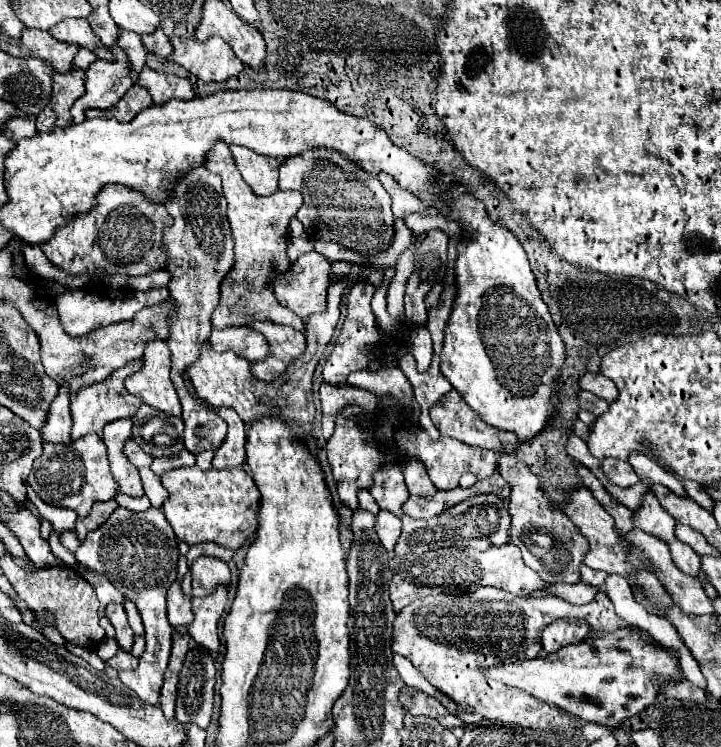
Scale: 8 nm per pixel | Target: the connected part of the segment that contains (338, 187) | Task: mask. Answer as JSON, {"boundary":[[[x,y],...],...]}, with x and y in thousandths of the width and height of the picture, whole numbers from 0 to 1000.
{"boundary":[[[433,199],[399,210],[388,221],[388,253],[411,253],[422,261],[413,293],[436,320],[466,323],[505,341],[535,333],[544,320],[546,290],[541,261],[530,250],[524,234],[510,234],[505,224],[494,224],[494,218],[488,218],[483,207],[472,207],[472,202]]]}

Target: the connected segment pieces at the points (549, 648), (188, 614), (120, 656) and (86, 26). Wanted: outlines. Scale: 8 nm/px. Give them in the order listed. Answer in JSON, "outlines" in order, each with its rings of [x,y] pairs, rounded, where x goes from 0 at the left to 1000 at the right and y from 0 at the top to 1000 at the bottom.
{"outlines":[[[[768,831],[752,847],[752,869],[757,874],[771,874],[777,866],[804,861],[816,850],[816,837],[810,834],[791,834],[791,831]]],[[[250,778],[233,788],[233,831],[239,839],[266,834],[266,799],[252,791]]],[[[165,869],[158,880],[148,885],[157,896],[165,897],[186,897],[191,893],[193,881],[183,878],[179,873]]],[[[89,25],[80,33],[69,39],[72,50],[89,58],[108,58],[111,63],[125,66],[136,79],[155,79],[155,66],[141,60],[139,52],[133,52],[133,44],[128,41],[125,31],[119,25]]]]}

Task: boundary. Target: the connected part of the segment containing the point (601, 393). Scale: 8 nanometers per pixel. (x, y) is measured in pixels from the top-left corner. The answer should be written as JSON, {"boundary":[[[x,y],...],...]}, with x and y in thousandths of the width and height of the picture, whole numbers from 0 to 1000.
{"boundary":[[[813,499],[804,507],[804,518],[813,521],[813,523],[821,523],[824,529],[829,529],[832,534],[838,534],[843,539],[852,539],[854,537],[854,529],[857,529],[854,515],[843,505],[838,505],[832,499]]]}

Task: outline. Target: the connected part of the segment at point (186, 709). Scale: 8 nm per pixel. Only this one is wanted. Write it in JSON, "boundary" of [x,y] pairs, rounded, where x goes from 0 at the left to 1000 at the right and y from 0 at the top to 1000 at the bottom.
{"boundary":[[[277,863],[266,866],[255,882],[244,922],[244,963],[250,968],[272,968],[280,976],[288,973],[297,946],[297,914],[300,893],[294,874]]]}

